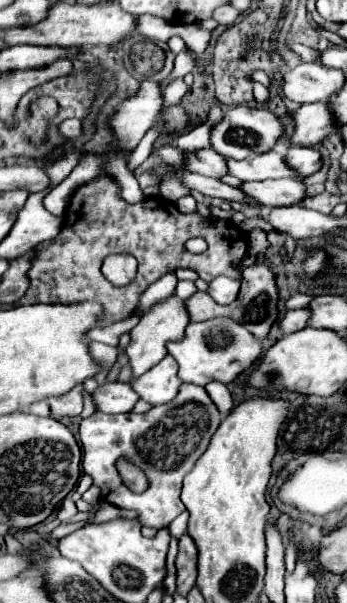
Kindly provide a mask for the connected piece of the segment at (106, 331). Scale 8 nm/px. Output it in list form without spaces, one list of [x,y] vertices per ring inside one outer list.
[[[135,311],[135,313],[133,313],[131,317],[127,317],[123,323],[115,323],[115,325],[109,325],[109,327],[94,328],[90,330],[88,332],[88,337],[91,340],[109,343],[109,345],[117,345],[121,333],[131,331],[131,329],[139,323],[139,319],[141,319],[141,315]]]

